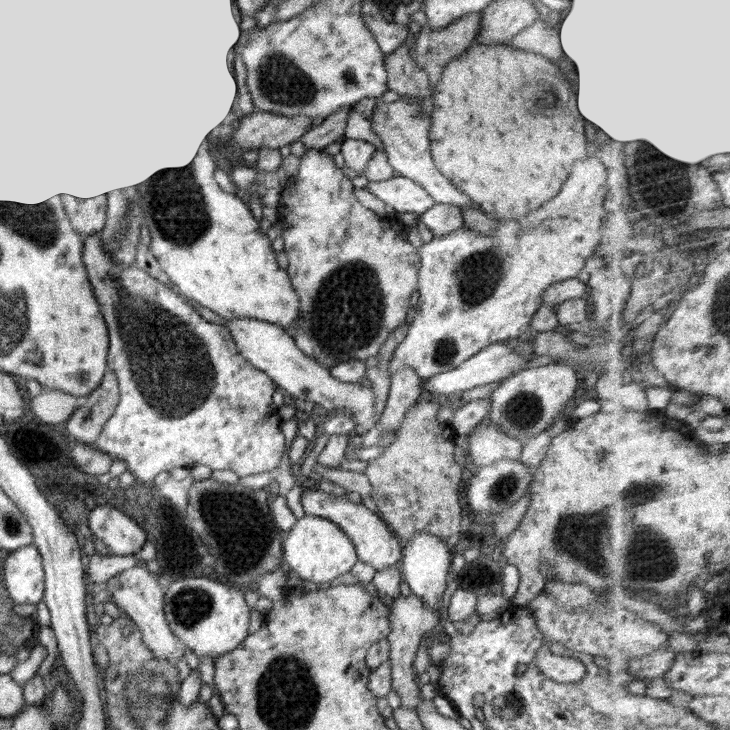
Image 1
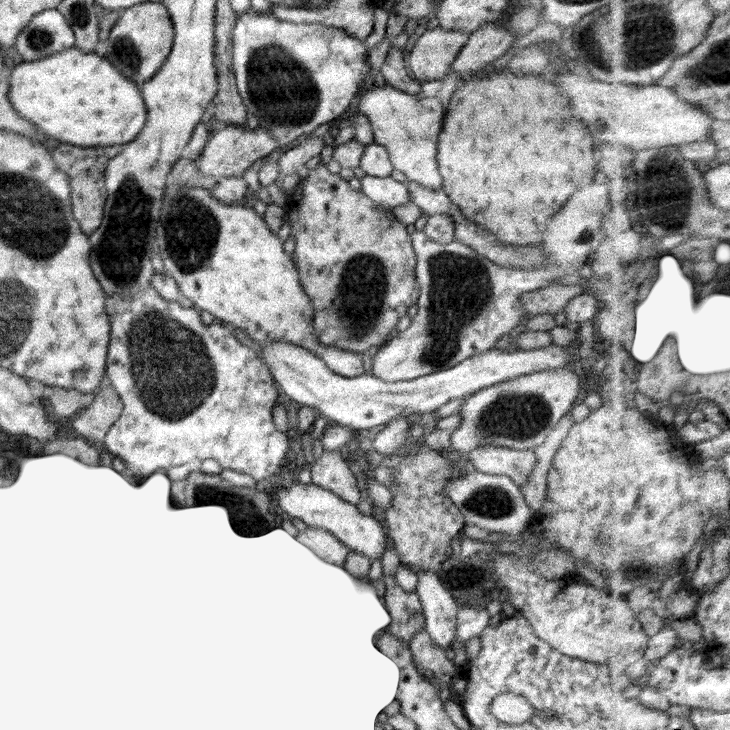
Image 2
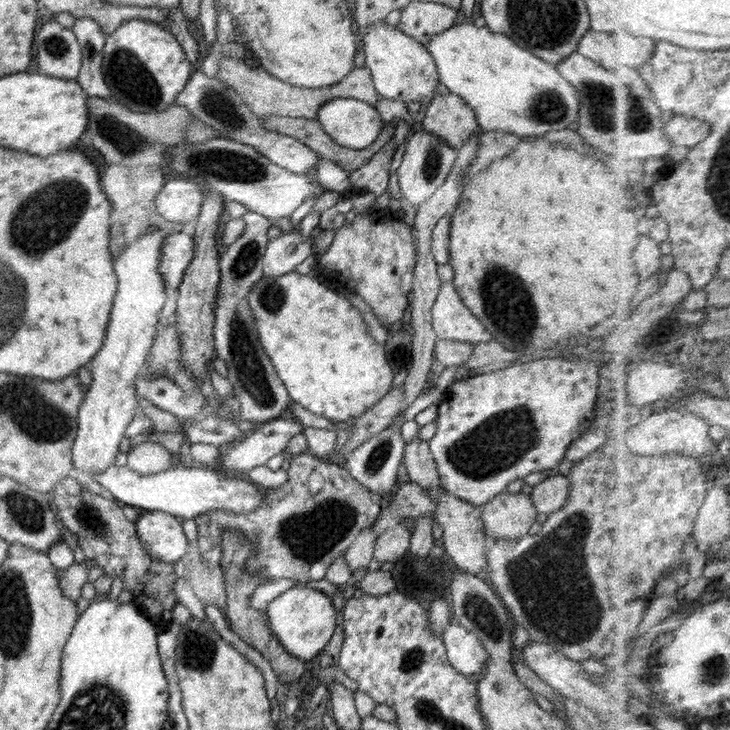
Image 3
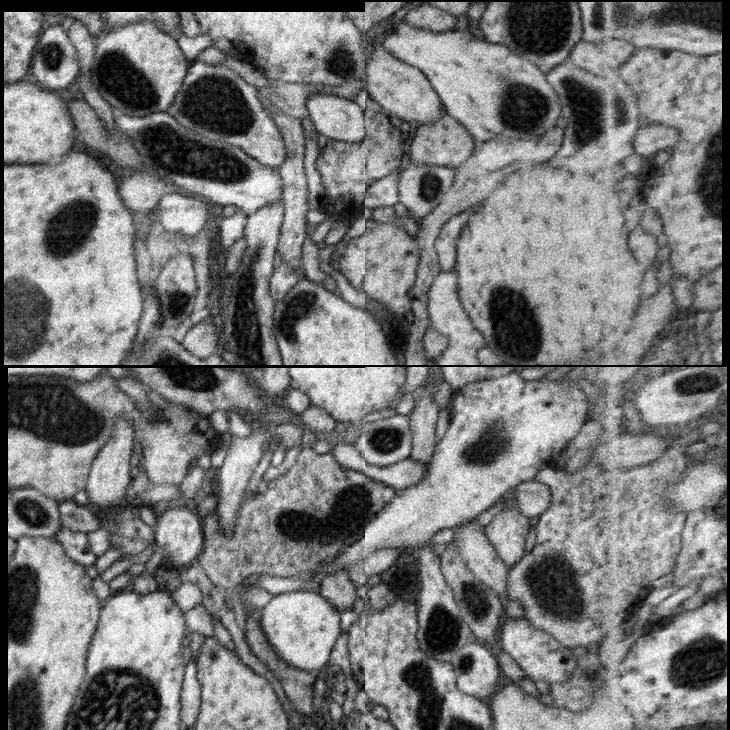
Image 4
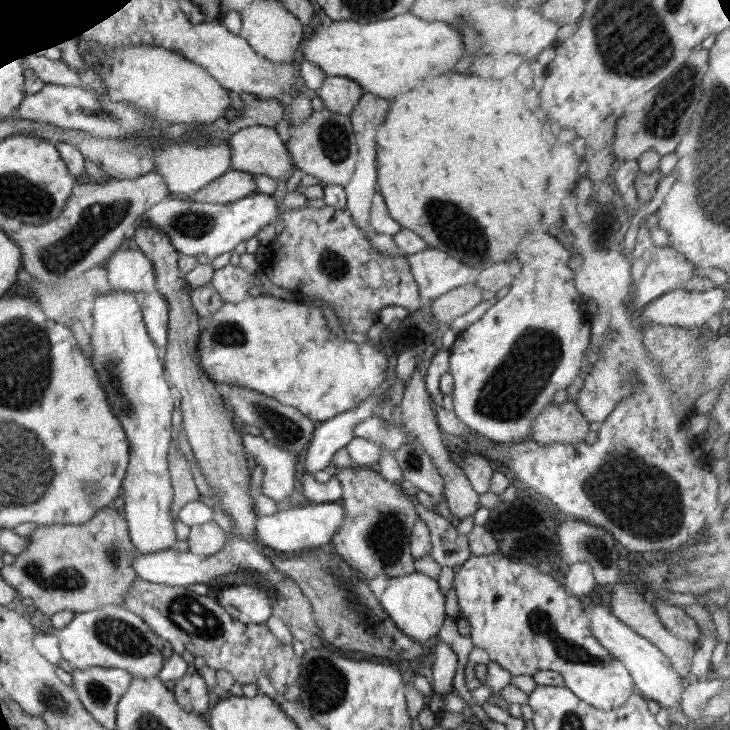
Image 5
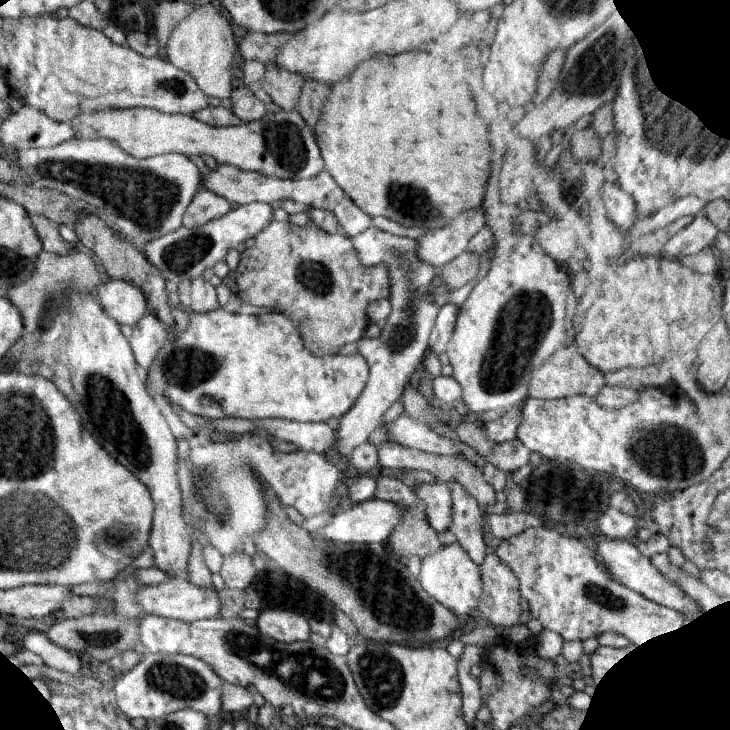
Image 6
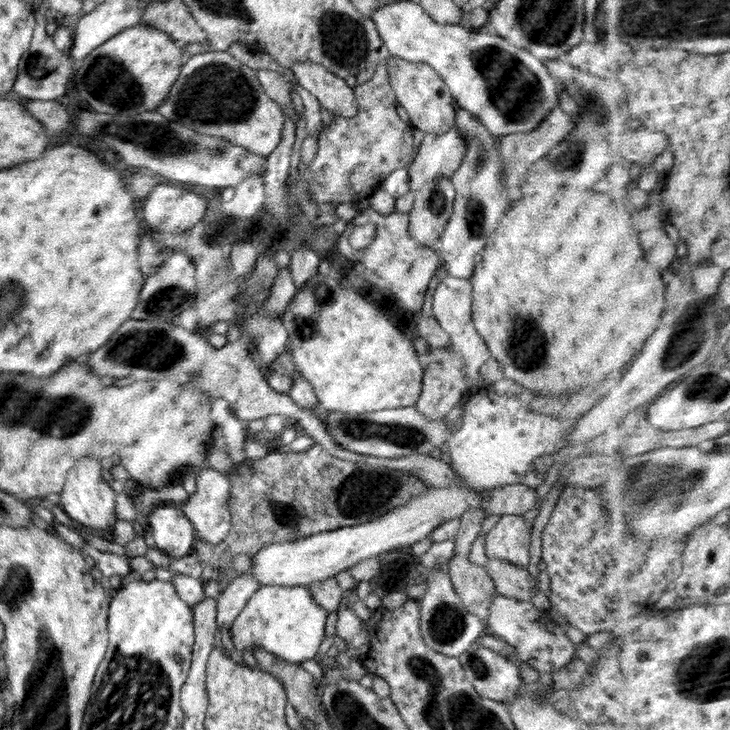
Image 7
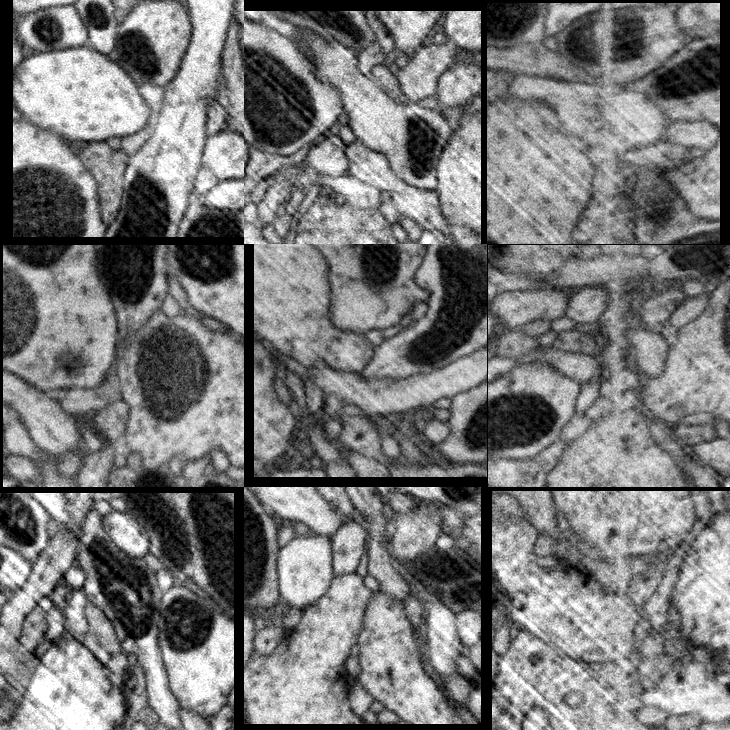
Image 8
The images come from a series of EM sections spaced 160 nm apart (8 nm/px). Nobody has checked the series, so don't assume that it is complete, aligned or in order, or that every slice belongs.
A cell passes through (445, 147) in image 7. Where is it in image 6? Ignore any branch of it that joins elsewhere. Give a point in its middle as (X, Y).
(285, 87)

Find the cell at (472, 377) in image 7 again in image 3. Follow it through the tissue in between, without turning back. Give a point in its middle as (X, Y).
(451, 321)

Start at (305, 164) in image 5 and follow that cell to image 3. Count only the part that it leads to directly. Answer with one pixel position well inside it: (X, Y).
(425, 165)

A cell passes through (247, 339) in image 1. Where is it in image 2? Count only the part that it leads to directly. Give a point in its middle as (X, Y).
(361, 403)

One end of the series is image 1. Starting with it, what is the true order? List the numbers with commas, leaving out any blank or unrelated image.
1, 2, 8, 6, 5, 3, 4, 7

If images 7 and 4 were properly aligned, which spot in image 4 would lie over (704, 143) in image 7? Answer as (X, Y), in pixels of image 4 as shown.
(697, 142)

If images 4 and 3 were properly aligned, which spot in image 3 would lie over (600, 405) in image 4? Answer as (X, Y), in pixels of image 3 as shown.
(607, 399)

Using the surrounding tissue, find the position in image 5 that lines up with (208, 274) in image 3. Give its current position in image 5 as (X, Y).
(189, 341)

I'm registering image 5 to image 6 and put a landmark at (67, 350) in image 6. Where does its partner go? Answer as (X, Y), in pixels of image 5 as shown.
(75, 294)

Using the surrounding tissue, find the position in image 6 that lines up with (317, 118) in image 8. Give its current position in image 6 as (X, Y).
(181, 181)

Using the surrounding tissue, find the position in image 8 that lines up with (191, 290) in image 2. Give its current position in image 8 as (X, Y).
(194, 291)

